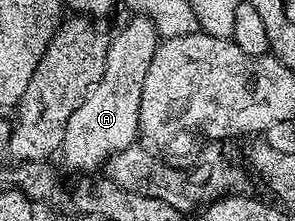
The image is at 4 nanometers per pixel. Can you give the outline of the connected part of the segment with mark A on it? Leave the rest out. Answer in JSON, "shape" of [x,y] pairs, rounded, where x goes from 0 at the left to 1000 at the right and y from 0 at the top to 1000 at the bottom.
{"shape":[[[451,72],[451,86],[400,154],[380,158],[363,290],[336,380],[254,489],[241,543],[227,543],[227,597],[214,615],[203,692],[247,769],[315,778],[366,738],[380,697],[427,679],[468,638],[478,584],[478,439],[485,362],[498,362],[498,308],[532,231],[539,158],[519,86],[502,72]]]}

